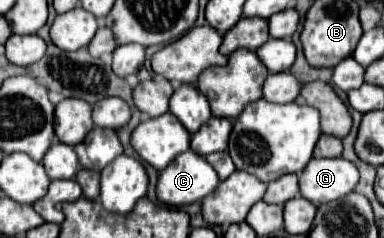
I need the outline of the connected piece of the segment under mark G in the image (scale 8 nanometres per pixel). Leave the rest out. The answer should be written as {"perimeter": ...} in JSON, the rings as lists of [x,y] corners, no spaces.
{"perimeter":[[[312,158],[298,178],[300,194],[312,204],[324,204],[354,190],[358,168],[344,158]]]}

